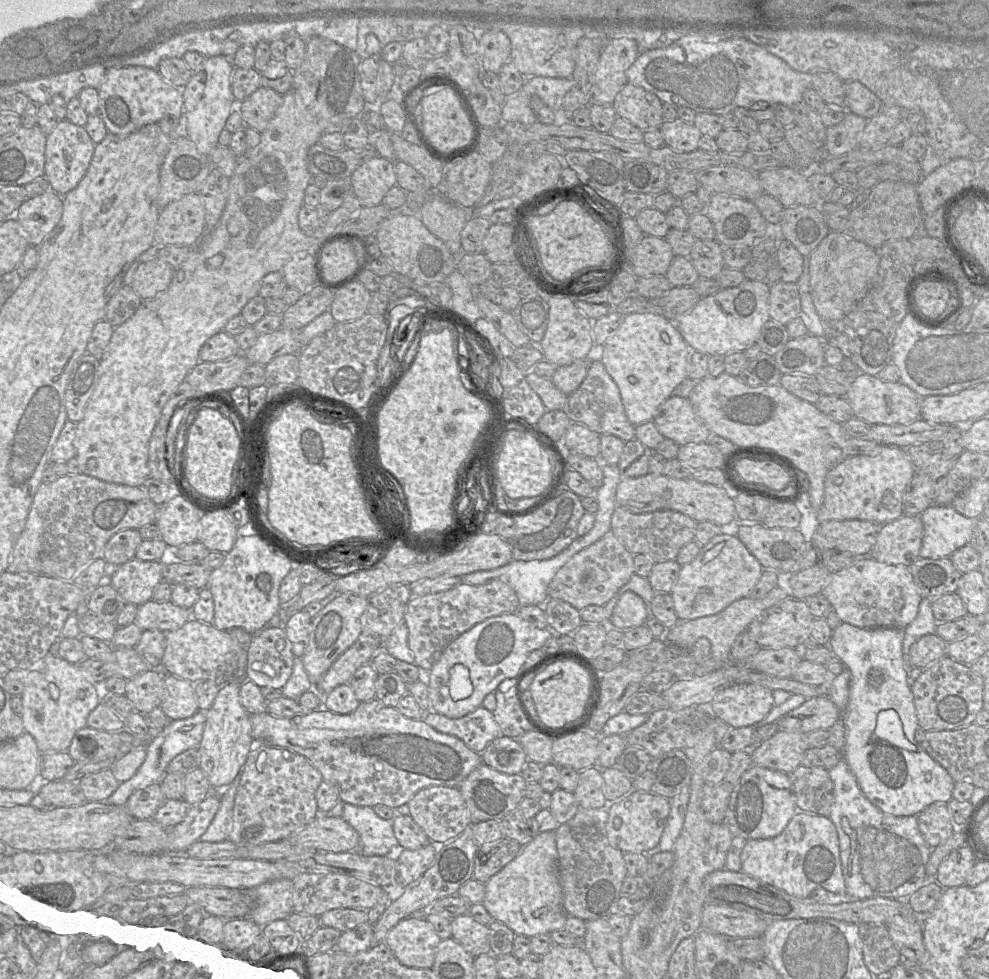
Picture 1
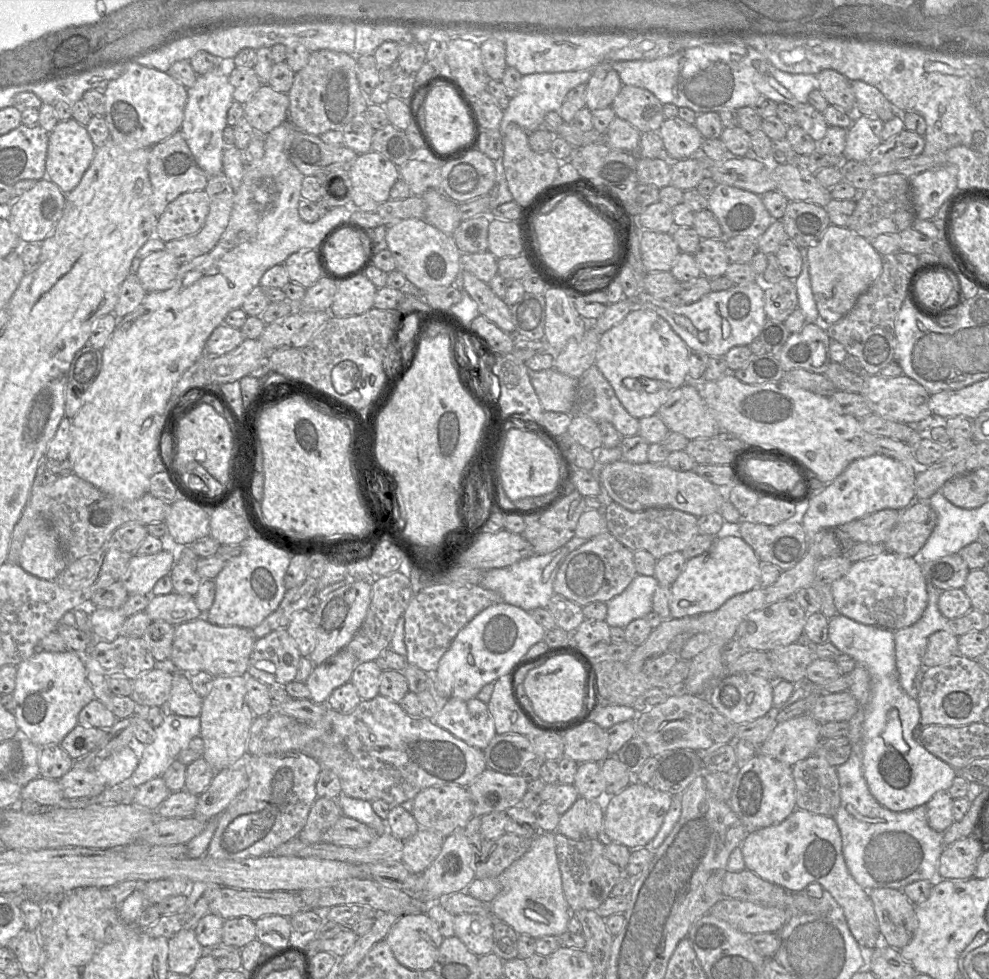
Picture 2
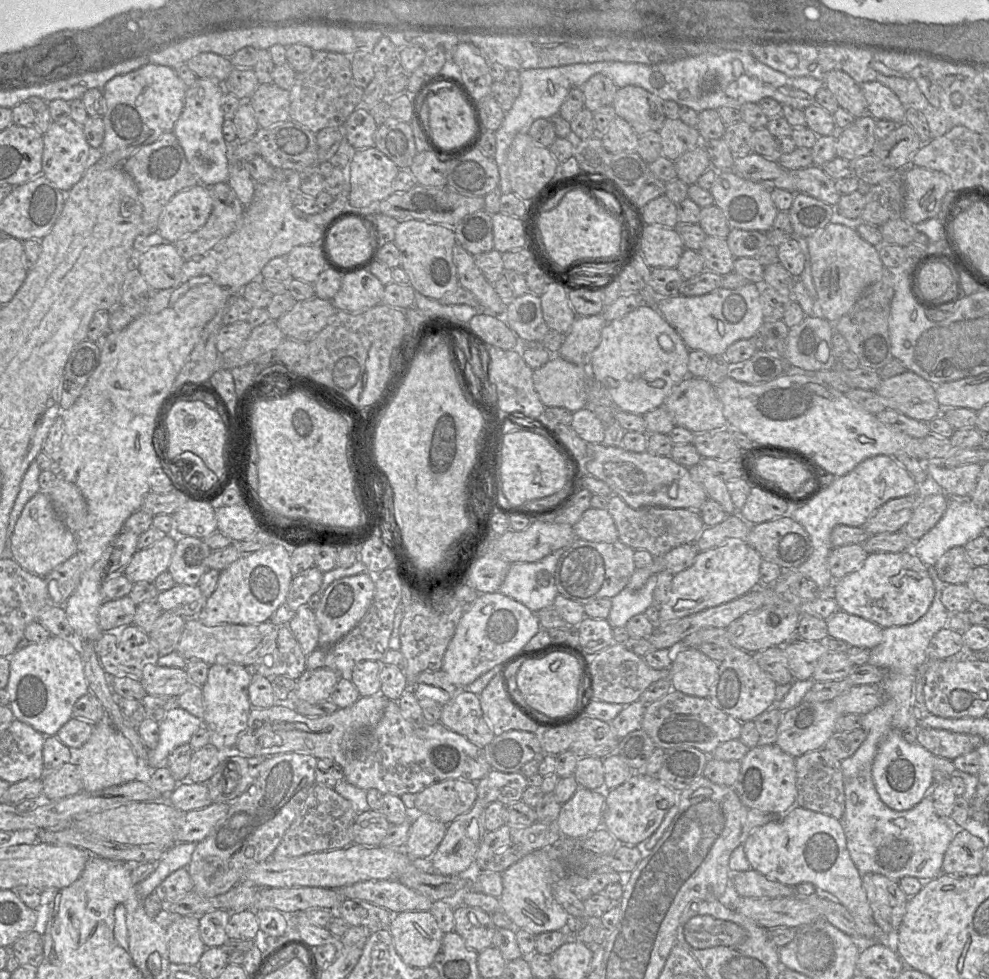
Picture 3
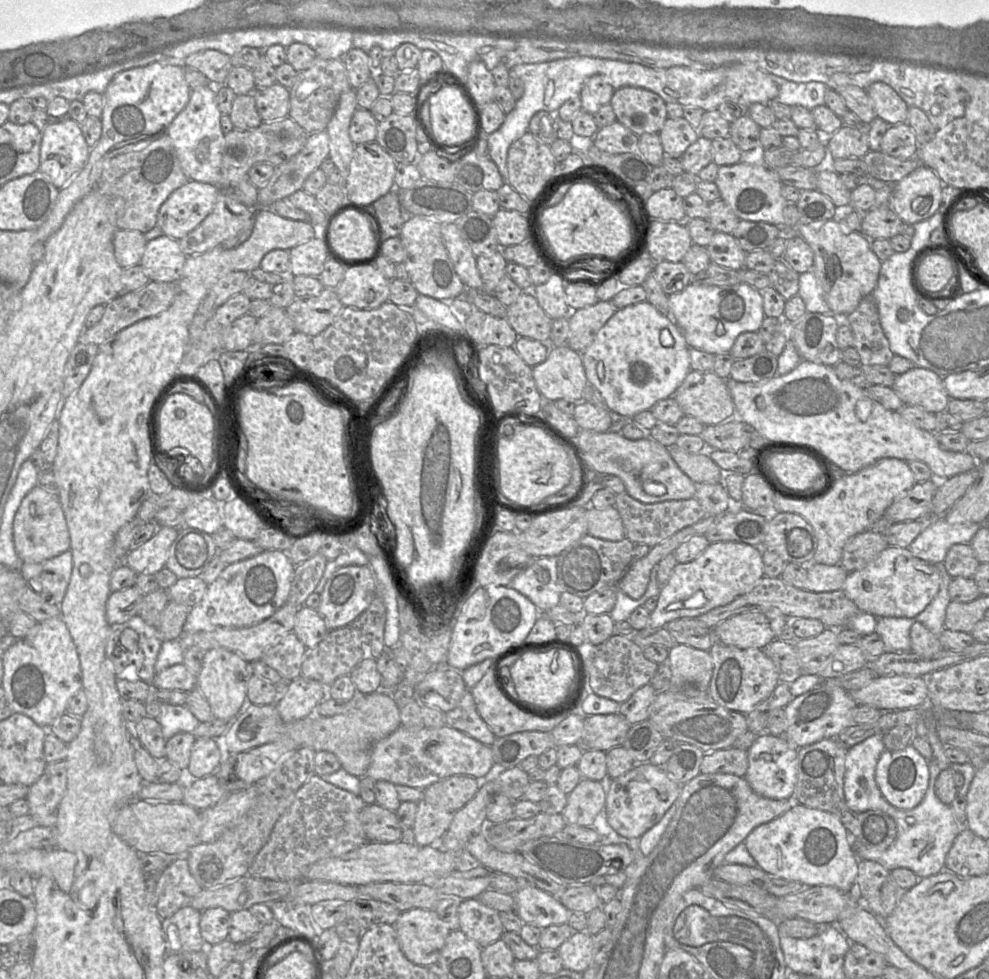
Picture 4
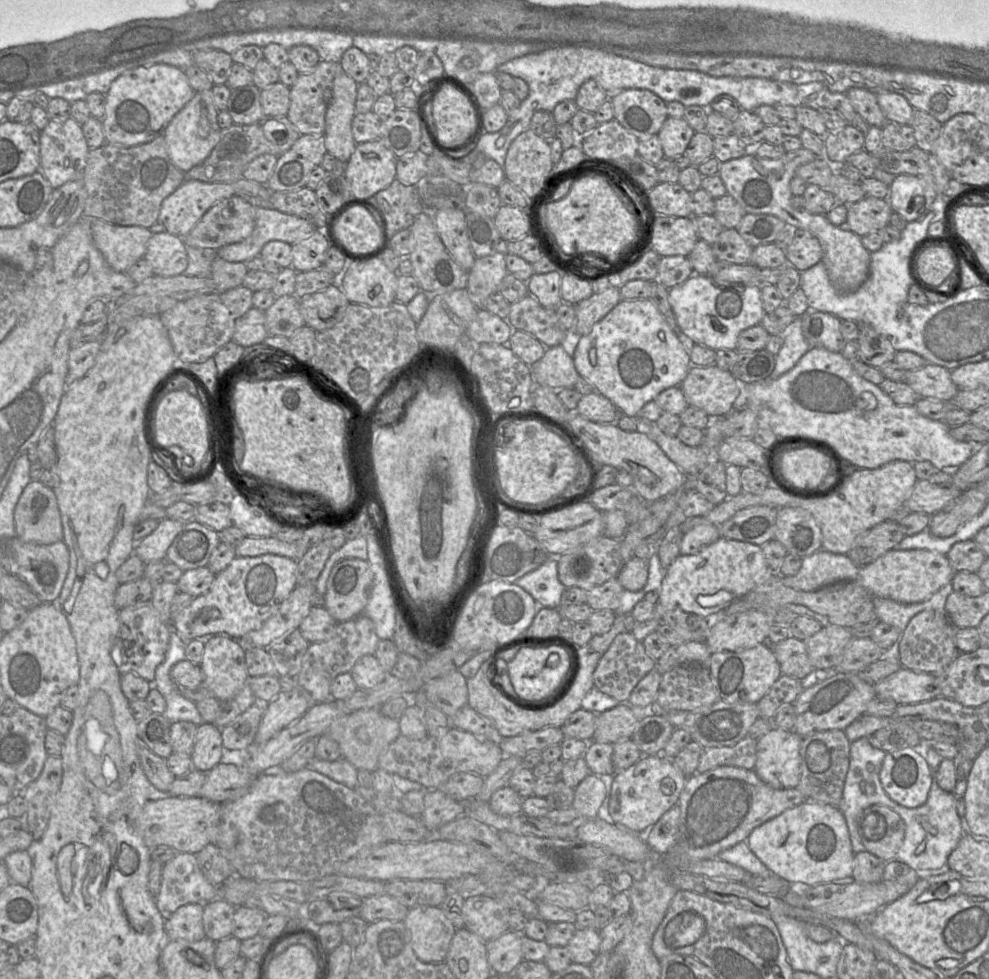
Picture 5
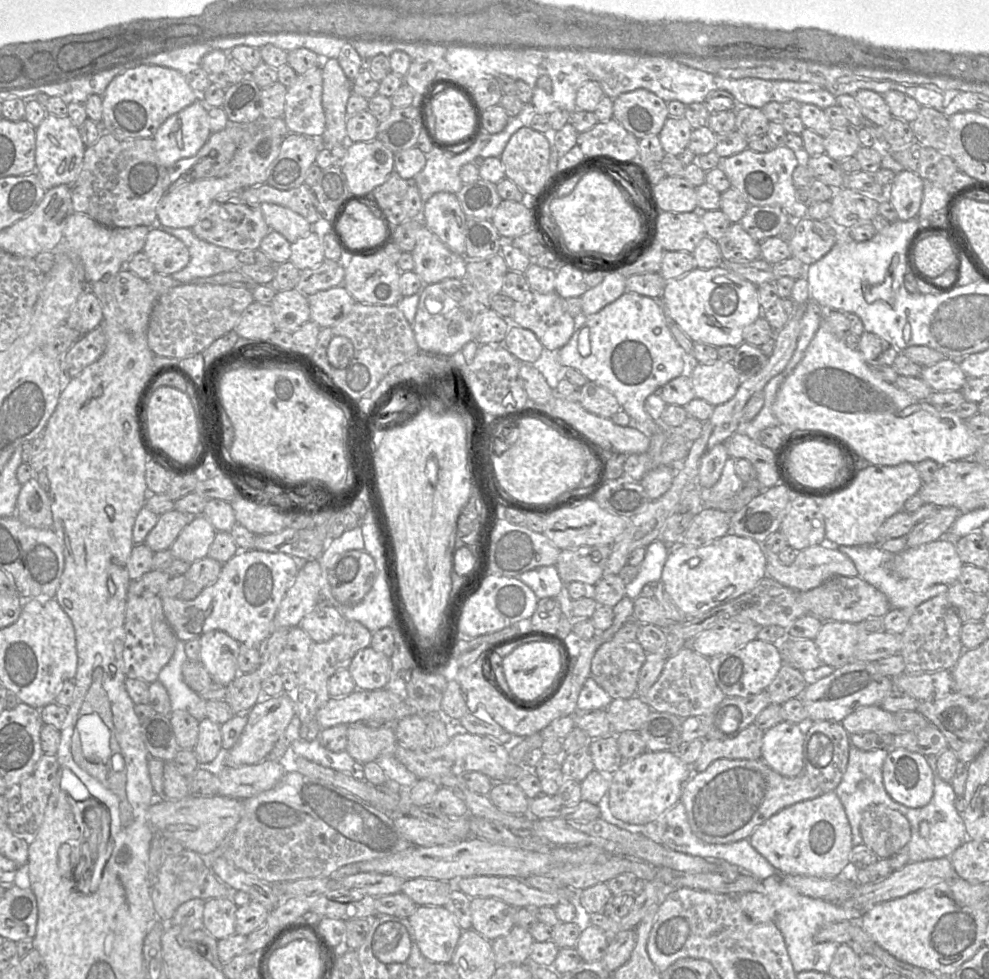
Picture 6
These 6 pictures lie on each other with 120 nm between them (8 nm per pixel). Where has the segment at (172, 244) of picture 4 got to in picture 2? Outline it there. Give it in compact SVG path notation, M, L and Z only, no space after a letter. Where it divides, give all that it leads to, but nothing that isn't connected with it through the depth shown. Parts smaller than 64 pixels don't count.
M165 249L147 255L140 262L137 277L147 292L162 292L171 288L180 264Z

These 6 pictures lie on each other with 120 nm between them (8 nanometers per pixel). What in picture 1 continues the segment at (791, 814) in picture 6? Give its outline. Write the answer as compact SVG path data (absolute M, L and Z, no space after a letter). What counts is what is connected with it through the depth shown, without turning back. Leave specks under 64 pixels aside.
M797 811L778 836L747 840L740 860L745 874L799 899L809 898L818 888L846 895L838 834L828 816Z

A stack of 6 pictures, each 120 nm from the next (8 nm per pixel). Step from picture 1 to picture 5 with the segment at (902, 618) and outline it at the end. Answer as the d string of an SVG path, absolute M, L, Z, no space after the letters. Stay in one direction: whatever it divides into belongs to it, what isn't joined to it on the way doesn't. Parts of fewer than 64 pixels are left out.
M892 549L872 563L859 568L857 581L873 597L899 603L919 603L929 599L942 586L951 583L955 574L946 555L926 549Z

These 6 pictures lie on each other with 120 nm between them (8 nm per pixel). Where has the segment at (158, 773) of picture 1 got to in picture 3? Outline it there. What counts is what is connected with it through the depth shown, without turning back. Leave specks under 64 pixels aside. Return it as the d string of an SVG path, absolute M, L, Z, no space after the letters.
M169 706L165 710L165 715L159 721L159 741L157 746L148 751L147 767L149 769L156 769L165 762L170 753L177 747L188 743L192 735L202 726L202 720L190 714L186 710L178 706Z

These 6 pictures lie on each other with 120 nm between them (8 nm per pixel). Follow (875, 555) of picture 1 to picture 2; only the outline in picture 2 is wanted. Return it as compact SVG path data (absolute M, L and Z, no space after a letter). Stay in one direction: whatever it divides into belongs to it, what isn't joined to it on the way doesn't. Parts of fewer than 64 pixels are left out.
M914 500L900 517L886 541L885 550L914 557L925 545L937 525L937 513L928 501Z

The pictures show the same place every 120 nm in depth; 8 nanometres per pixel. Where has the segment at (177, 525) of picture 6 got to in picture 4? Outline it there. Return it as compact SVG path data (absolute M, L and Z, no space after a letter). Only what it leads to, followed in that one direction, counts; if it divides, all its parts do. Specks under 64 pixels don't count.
M158 527L151 539L139 547L132 547L123 563L137 574L156 575L166 567L169 549L178 531L178 528Z

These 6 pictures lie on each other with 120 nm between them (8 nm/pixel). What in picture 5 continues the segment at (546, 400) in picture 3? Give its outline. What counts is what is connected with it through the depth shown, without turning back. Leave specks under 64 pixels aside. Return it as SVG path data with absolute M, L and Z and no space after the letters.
M574 319L574 325L572 326L572 329L569 329L567 332L565 332L565 342L559 345L555 345L555 346L547 348L543 357L540 360L538 360L535 364L530 366L531 374L534 381L538 384L550 387L554 390L559 390L562 388L574 388L575 383L579 377L579 374L576 371L575 366L574 366L573 354L580 337L581 335L579 335L575 331L575 319Z

